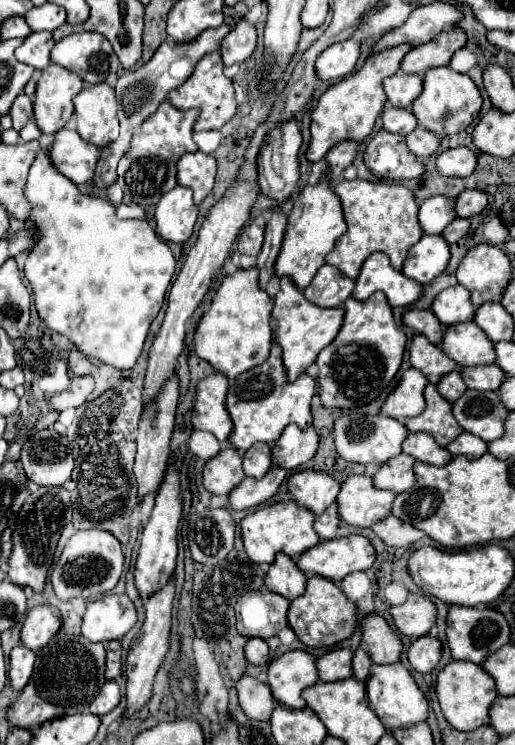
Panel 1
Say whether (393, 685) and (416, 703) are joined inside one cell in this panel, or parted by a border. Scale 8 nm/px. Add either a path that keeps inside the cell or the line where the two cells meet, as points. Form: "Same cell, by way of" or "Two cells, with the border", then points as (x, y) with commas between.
Same cell, by way of (400, 696)

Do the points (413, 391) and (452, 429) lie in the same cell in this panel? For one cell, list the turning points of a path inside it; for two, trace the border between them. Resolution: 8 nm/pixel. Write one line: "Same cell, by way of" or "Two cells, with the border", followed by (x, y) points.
Two cells, with the border (404, 422), (407, 419), (410, 419), (411, 417), (416, 417), (417, 415), (420, 415), (425, 410), (426, 401), (424, 396), (424, 390), (429, 383)

